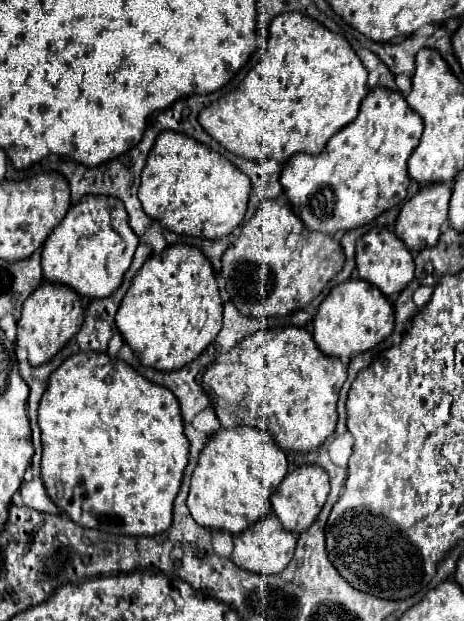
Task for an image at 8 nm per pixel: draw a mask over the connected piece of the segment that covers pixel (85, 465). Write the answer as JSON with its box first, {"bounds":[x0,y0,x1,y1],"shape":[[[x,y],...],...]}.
{"bounds":[38,352,188,536],"shape":[[[80,352],[64,360],[64,364],[60,364],[60,368],[50,376],[50,384],[40,400],[38,424],[42,430],[42,466],[40,466],[42,482],[52,502],[56,502],[56,506],[64,514],[68,514],[76,524],[108,534],[126,534],[126,536],[156,536],[172,524],[172,504],[180,490],[184,470],[188,466],[188,438],[184,436],[184,420],[178,408],[178,400],[176,396],[172,396],[172,392],[168,392],[168,388],[152,384],[120,358],[110,360],[108,354]]]}

